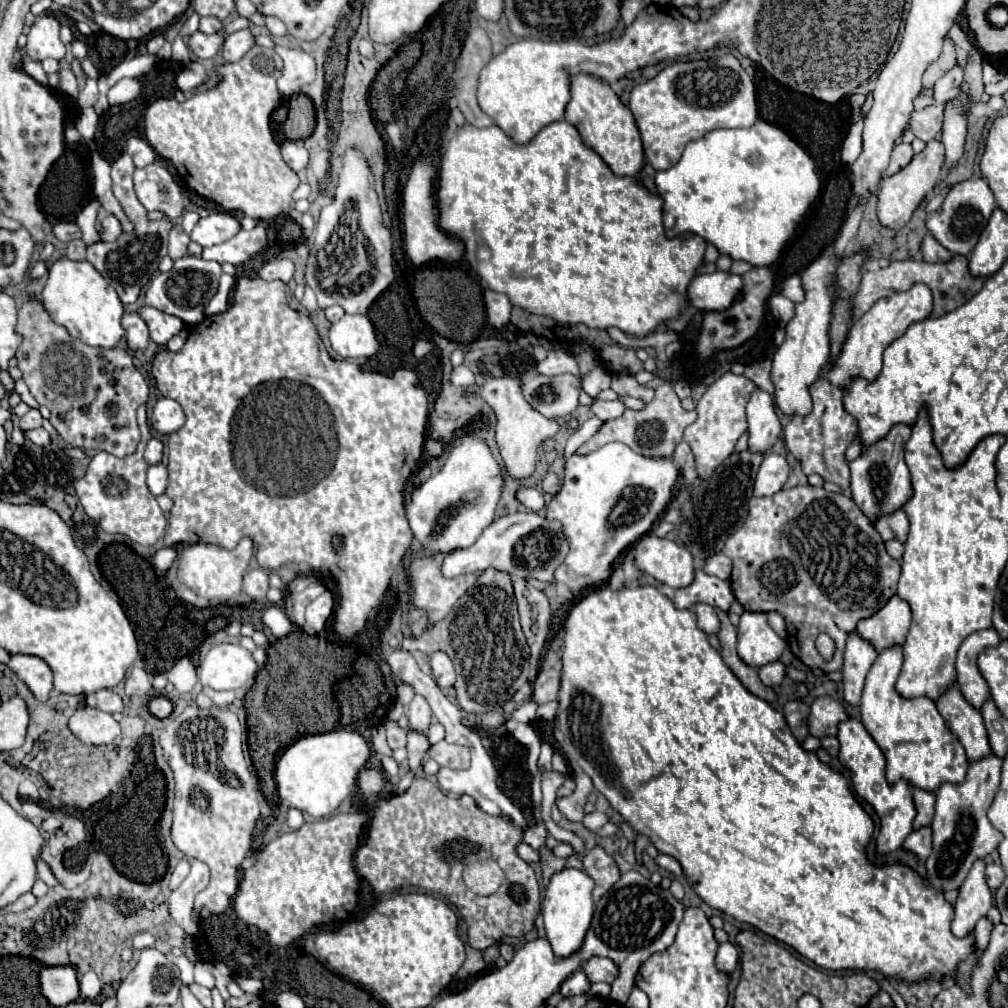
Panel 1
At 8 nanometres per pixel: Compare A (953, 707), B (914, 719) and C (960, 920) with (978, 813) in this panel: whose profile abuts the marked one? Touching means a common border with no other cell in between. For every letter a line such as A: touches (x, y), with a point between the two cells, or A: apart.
A: touches (980, 759)
B: touches (954, 783)
C: touches (970, 870)

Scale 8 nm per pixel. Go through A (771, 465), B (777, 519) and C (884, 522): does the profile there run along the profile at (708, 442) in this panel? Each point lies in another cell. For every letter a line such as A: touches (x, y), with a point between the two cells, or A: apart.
A: apart
B: apart
C: apart

